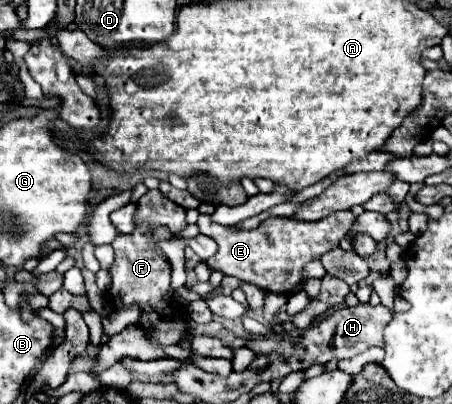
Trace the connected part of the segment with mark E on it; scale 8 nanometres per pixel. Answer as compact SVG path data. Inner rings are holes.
M336 211L318 221L300 221L290 217L268 217L252 231L240 231L212 223L212 215L202 213L198 217L200 233L212 237L218 243L218 253L206 263L226 275L236 275L238 279L252 283L270 293L290 295L304 281L304 265L320 259L324 253L338 247L340 239L348 235L356 215L348 211Z

